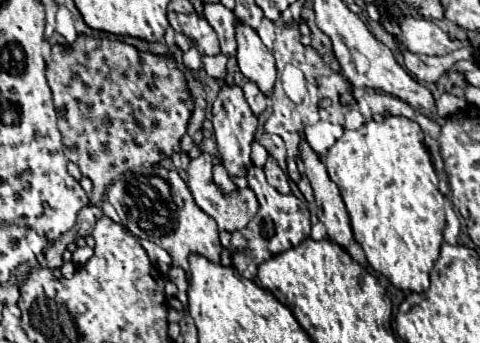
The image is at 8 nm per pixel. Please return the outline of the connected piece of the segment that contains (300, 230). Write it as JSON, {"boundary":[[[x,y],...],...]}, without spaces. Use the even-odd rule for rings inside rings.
{"boundary":[[[253,165],[247,171],[247,181],[249,181],[249,187],[255,191],[257,199],[259,199],[259,211],[253,217],[253,221],[249,221],[249,225],[245,229],[233,231],[229,249],[233,253],[235,269],[243,277],[255,279],[257,267],[263,261],[267,261],[273,255],[279,255],[279,253],[287,251],[289,247],[297,247],[303,239],[307,239],[309,231],[311,231],[311,223],[309,223],[309,209],[307,209],[307,205],[301,199],[297,199],[293,193],[283,195],[277,189],[273,189],[267,183],[261,167]]]}

